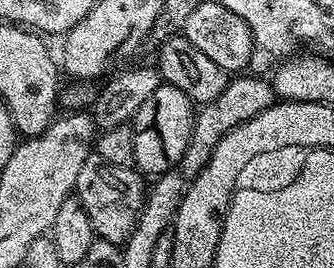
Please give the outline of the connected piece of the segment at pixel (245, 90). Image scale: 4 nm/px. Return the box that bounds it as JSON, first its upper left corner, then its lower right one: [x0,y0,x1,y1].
[178,74,278,182]

